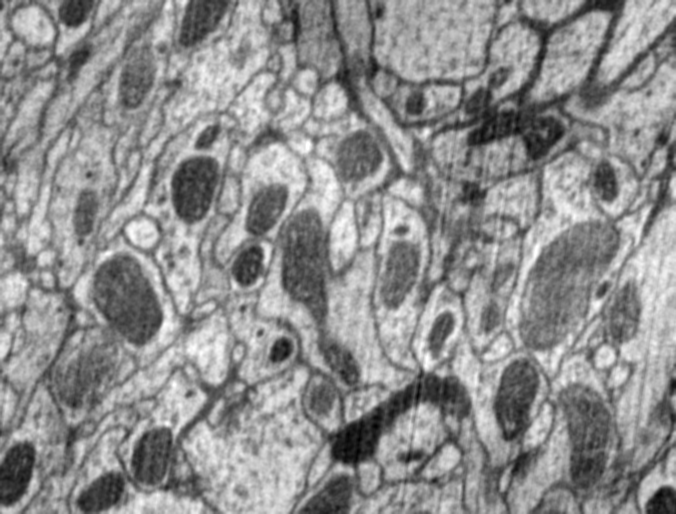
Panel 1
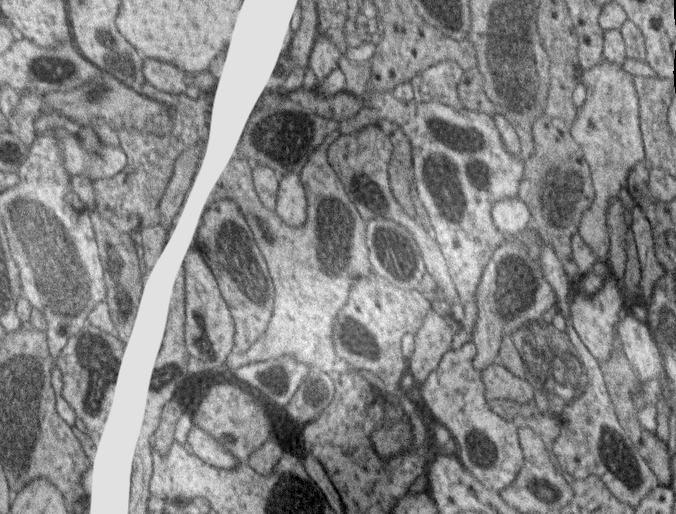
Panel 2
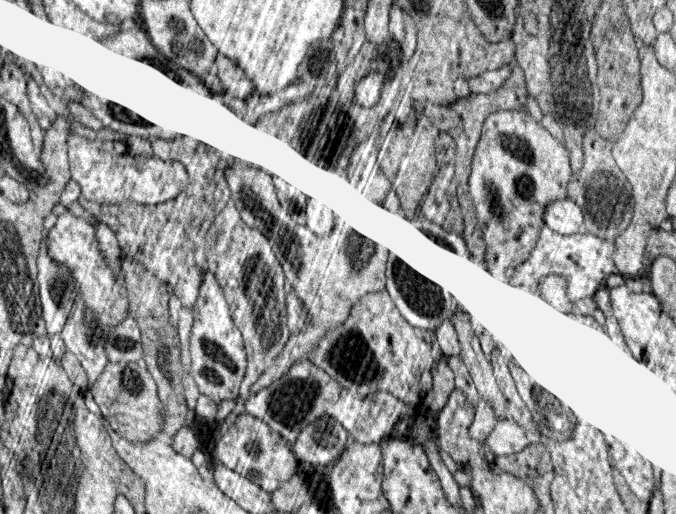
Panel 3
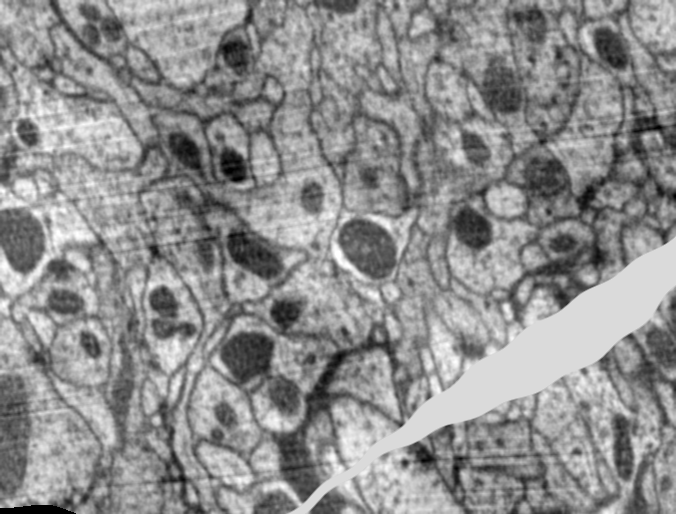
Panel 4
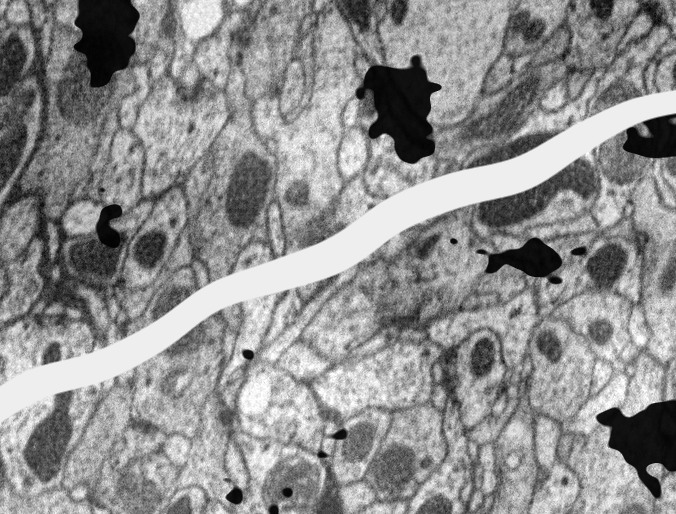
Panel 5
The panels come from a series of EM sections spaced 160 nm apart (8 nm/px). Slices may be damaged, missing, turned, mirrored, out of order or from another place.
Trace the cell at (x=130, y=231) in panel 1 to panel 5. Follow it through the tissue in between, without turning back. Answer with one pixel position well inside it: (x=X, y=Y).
(x=82, y=218)

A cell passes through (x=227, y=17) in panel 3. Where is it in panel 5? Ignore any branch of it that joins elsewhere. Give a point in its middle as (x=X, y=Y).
(x=444, y=23)

